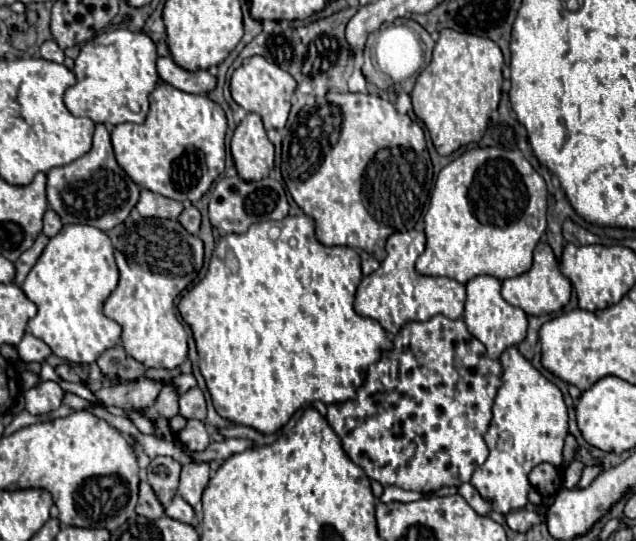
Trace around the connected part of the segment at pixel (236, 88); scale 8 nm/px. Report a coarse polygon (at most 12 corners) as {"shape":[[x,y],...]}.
{"shape":[[250,57],[230,81],[232,99],[284,129],[296,79]]}

